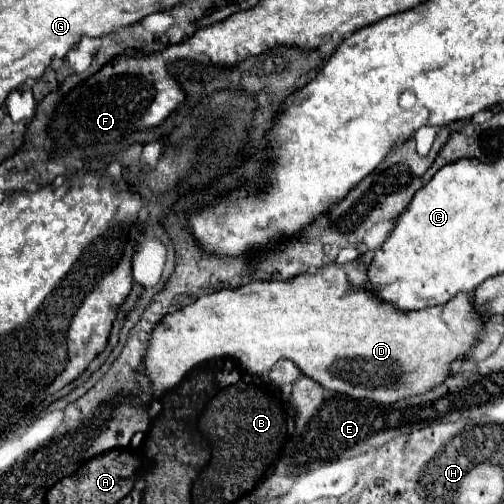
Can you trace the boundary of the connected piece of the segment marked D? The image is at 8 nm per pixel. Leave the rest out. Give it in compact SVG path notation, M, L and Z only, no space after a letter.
M354 259L354 261L342 263L342 265L340 263L330 263L330 265L324 265L322 269L318 269L314 275L304 273L304 275L292 277L290 281L254 281L254 283L248 283L248 285L244 285L240 289L222 289L222 291L216 291L212 295L200 297L198 301L194 301L192 305L188 305L188 307L184 307L184 309L180 309L176 313L166 315L152 331L152 339L150 339L146 357L144 357L144 375L148 377L150 383L148 383L148 387L142 389L142 393L146 393L146 397L158 397L166 389L170 389L176 383L180 383L180 379L192 367L196 367L198 363L210 361L210 359L218 359L218 357L234 357L234 359L240 361L240 365L248 373L260 375L260 377L266 375L274 367L274 363L278 359L286 357L286 359L294 361L304 375L308 375L314 381L318 381L322 387L332 389L332 391L342 391L342 393L346 393L350 397L356 397L356 399L372 399L372 401L378 401L378 403L396 403L400 397L406 399L406 397L412 397L412 395L420 395L420 393L432 391L434 387L442 385L442 381L446 381L446 377L450 375L450 365L458 357L468 353L468 349L478 341L480 329L486 323L486 319L474 311L472 293L460 293L458 297L454 297L454 301L448 301L446 305L436 305L436 307L430 307L430 309L414 311L414 313L398 313L398 309L390 309L390 305L382 305L382 301L378 301L378 297L374 297L374 293L366 291L366 287L368 287L366 269L368 269L368 263L362 261L362 259Z

